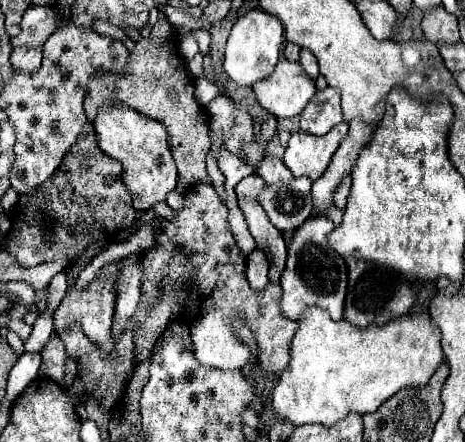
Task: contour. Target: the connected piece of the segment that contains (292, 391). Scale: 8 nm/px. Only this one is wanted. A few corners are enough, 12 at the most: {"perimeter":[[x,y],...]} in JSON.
{"perimeter":[[305,308],[273,408],[375,412],[445,358],[427,314],[357,328]]}

